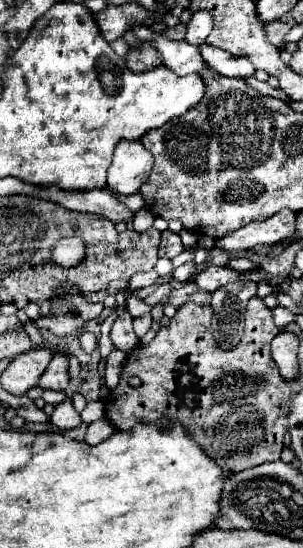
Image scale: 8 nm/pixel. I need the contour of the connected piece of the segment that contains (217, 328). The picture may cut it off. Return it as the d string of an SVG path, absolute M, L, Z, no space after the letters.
M237 281L219 287L213 293L213 337L223 351L229 351L239 343L243 335L243 313L247 301L257 293L257 283Z

